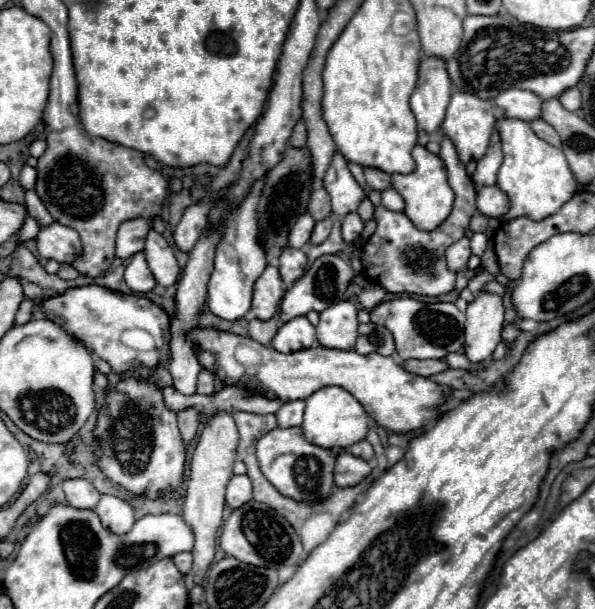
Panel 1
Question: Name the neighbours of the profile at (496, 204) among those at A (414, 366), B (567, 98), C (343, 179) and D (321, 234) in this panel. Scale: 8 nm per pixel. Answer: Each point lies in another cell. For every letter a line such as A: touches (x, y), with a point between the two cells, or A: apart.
A: apart
B: apart
C: apart
D: apart

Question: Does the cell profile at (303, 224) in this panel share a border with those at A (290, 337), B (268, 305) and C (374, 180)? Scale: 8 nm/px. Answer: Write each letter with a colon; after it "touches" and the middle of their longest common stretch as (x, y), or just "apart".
A: apart
B: apart
C: apart

